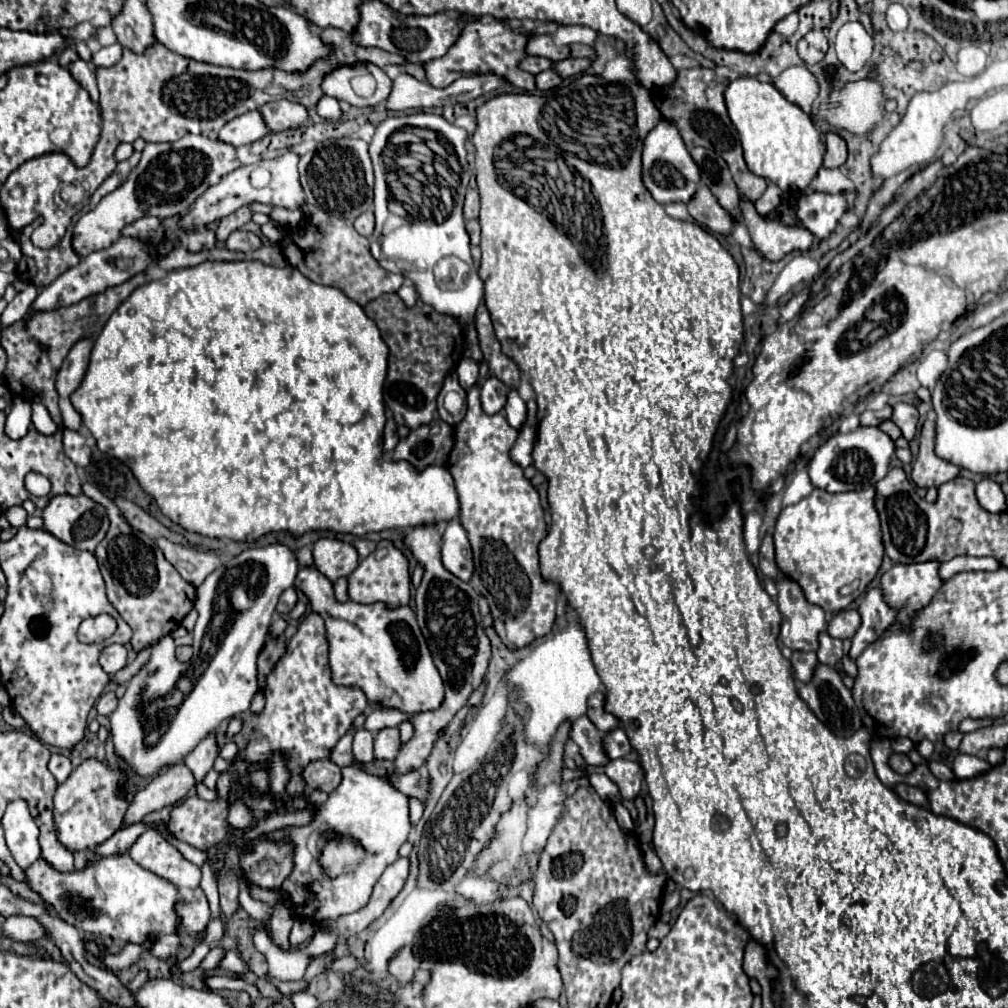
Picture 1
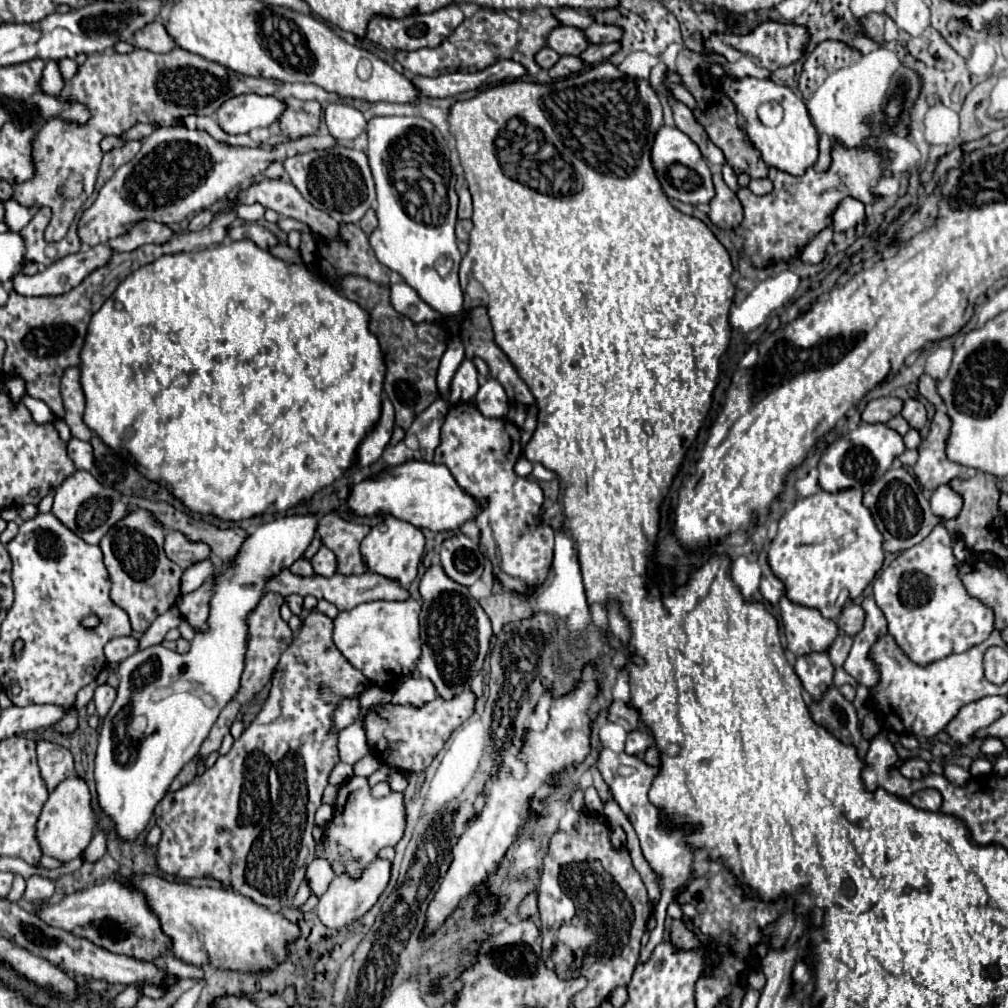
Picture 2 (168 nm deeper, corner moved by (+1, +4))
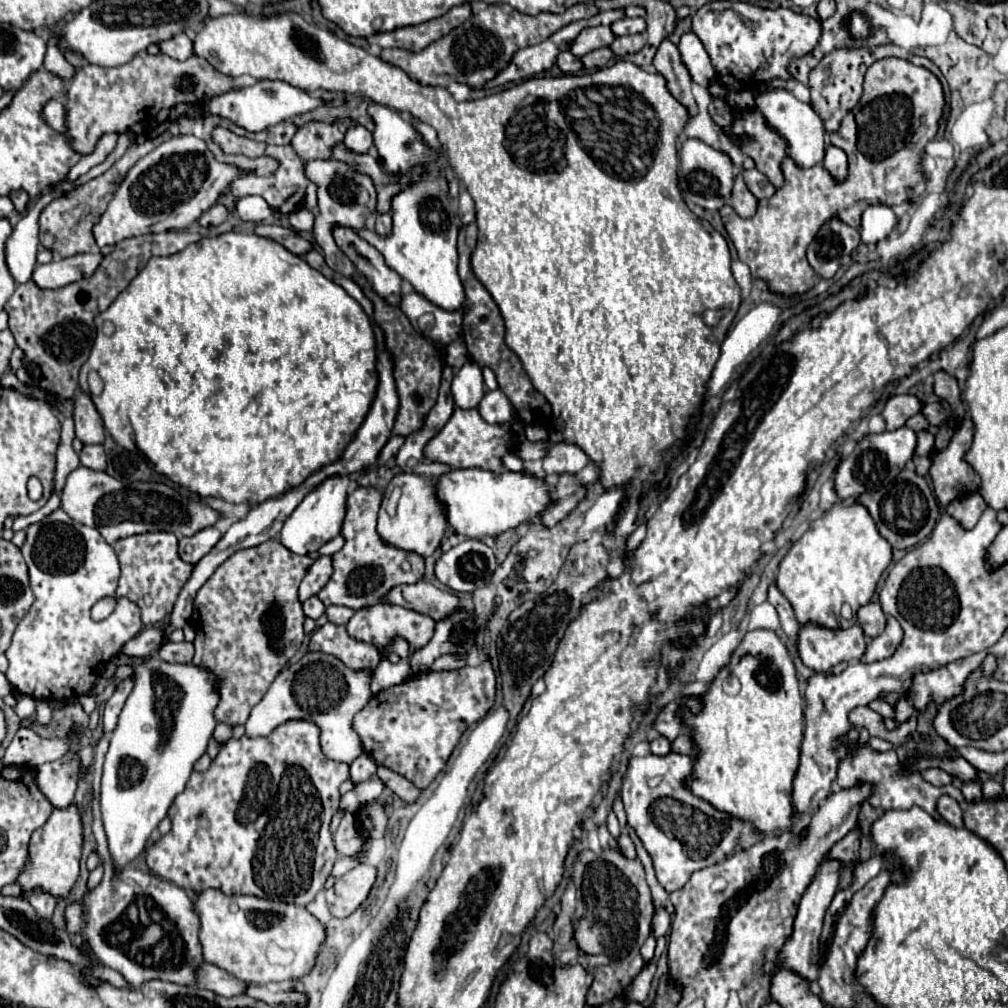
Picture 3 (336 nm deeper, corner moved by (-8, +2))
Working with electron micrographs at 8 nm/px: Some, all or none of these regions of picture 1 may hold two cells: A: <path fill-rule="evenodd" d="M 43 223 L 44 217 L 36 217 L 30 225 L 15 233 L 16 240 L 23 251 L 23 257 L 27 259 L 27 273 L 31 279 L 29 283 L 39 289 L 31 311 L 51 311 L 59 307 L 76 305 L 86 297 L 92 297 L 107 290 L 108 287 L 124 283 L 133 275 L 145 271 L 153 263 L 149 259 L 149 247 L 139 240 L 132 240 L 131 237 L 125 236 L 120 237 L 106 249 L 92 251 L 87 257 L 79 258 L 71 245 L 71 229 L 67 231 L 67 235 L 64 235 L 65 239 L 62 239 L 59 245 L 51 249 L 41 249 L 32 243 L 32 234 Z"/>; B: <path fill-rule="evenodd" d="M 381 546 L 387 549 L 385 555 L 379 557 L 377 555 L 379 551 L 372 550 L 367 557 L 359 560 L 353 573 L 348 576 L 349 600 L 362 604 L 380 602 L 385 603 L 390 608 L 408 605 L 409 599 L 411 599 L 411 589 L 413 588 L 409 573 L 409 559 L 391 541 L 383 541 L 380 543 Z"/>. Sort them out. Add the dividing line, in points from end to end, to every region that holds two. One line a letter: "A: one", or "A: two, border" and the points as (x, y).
A: two, border (80, 258), (73, 266), (67, 268), (49, 284), (39, 289)
B: one

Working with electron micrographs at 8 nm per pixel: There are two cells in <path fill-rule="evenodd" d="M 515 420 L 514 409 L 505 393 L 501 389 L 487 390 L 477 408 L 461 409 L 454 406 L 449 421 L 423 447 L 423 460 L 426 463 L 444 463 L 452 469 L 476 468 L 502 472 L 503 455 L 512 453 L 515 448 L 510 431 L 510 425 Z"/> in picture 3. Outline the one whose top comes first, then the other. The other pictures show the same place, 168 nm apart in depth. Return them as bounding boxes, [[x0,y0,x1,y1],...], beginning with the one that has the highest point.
[[477,389,515,425],[423,406,515,472]]

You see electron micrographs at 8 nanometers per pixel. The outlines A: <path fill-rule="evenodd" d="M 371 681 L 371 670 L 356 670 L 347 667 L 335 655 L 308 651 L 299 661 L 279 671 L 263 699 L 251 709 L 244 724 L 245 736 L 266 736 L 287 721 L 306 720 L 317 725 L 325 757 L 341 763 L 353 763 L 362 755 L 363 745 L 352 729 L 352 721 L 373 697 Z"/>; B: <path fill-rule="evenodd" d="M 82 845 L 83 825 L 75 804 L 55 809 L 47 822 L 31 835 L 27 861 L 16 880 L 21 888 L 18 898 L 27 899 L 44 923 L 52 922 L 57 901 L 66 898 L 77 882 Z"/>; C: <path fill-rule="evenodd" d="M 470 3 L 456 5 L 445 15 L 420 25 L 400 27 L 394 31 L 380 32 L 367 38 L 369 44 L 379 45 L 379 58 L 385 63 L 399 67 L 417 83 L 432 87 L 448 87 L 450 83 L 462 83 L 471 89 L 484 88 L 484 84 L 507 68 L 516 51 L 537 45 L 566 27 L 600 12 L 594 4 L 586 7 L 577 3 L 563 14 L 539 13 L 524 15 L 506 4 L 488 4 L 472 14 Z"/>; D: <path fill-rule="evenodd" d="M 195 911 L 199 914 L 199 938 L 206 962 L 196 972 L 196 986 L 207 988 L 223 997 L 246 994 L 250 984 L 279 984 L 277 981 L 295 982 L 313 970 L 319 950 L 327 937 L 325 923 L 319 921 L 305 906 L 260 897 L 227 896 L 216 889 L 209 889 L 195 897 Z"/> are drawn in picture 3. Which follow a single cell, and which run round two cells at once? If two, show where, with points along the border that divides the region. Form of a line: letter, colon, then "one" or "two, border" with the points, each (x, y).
A: one
B: two, border (27, 898), (32, 890), (39, 888), (44, 892), (48, 892), (56, 901)
C: two, border (471, 13), (465, 20), (419, 51), (413, 52), (397, 47), (381, 48)
D: two, border (206, 962), (212, 962), (227, 970), (236, 978), (250, 983)

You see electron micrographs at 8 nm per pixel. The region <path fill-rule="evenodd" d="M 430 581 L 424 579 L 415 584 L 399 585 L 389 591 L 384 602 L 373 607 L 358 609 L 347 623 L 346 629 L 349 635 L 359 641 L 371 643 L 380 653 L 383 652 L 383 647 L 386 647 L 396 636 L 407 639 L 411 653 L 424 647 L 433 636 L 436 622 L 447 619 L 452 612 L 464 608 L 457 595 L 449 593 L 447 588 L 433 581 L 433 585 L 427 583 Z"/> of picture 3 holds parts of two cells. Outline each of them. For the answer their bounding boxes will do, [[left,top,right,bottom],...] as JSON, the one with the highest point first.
[[386,579,462,622],[346,601,436,653]]

